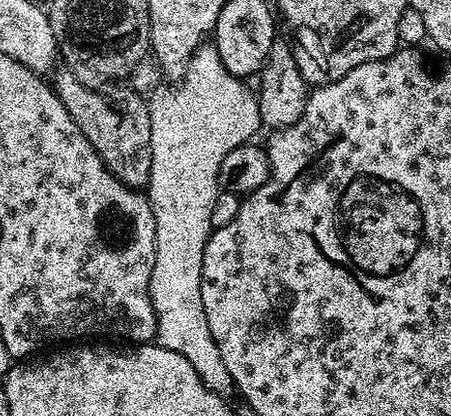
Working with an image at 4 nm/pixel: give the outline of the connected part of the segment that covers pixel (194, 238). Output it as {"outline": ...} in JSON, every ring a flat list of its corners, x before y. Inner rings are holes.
{"outline":[[205,45,199,47,192,55,192,60,188,62,188,67,184,70,184,76,178,80,172,87,160,87,153,93,152,99,147,100,148,112,150,113,150,149,152,150,152,160,150,161,150,177,146,194,150,205,154,209,154,225,156,226,156,244,154,245,154,269,150,273,150,299,156,310,156,338,155,342,159,346,170,349,174,353,182,353,182,357,186,357,186,361,190,361,190,365,194,365,194,369,198,373,198,377,202,377,202,381,214,393,225,397,232,397,237,394,236,387,232,384,230,373,226,370,226,365,222,362,222,353,218,353,218,345,214,341,214,337,210,333,210,325,206,321,206,309,202,309,202,289,200,288,200,278,202,277,202,257,206,249,206,241,213,233,212,214,214,213,214,205,216,198,222,190,220,186,220,170,222,169,222,161,226,161,226,153,230,153,230,149,238,149,238,145,249,142,253,138,252,135,256,130,261,130,260,121,260,100,257,92,247,87,245,80,239,75,231,75,226,69,226,65,222,65,222,57,218,57,218,49,214,45]]}

